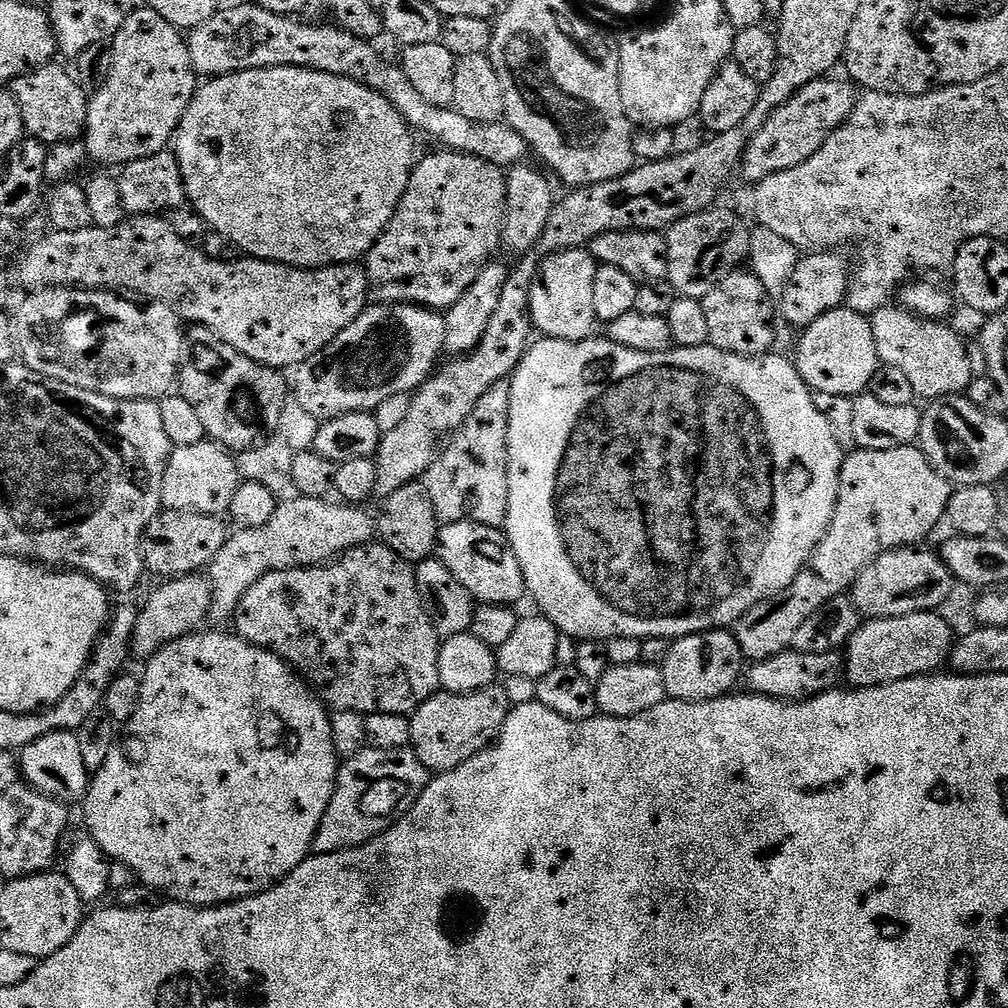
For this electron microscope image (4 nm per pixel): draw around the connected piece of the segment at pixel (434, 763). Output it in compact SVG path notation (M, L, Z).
M499 687L479 688L476 692L437 691L411 713L408 720L410 749L422 767L433 768L431 771L436 774L448 772L489 747L504 725L505 715L506 700Z

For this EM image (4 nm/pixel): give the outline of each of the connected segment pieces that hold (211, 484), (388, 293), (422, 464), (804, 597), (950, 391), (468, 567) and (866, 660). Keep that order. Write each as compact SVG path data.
M195 442L176 446L171 452L172 457L164 468L164 481L160 484L160 500L164 503L163 507L174 512L215 513L220 499L222 504L238 483L238 464L235 464L228 457L231 455L215 442Z
M439 151L432 152L429 156L422 157L421 160L419 157L415 161L408 178L408 186L404 190L404 196L400 199L400 205L396 207L396 212L392 215L392 220L389 224L384 227L382 235L376 239L375 244L372 245L372 249L368 251L366 257L366 275L370 281L371 291L376 296L375 299L377 301L387 302L389 305L419 304L433 310L447 310L452 307L454 302L458 302L458 298L462 298L462 294L474 282L474 278L489 259L488 251L492 248L492 240L494 244L494 237L497 235L498 225L502 215L502 205L504 203L504 172L497 164L486 162L477 156L469 156L467 152Z
M532 258L521 259L524 261L516 269L513 267L509 271L508 280L502 286L502 294L498 298L498 306L486 326L480 343L467 354L452 358L449 364L441 363L432 375L411 393L406 416L402 418L402 422L398 422L394 430L381 435L379 447L374 453L378 461L380 488L391 490L398 485L410 484L423 477L428 465L437 455L438 445L459 428L476 405L476 400L499 380L511 377L520 365L520 359L524 357L530 344L528 290L538 267L535 259L533 261L528 259Z
M905 446L888 450L865 448L852 450L849 456L847 453L840 465L840 485L832 521L828 523L828 528L824 531L819 546L812 552L806 567L798 573L788 591L779 599L751 608L734 625L734 635L745 661L765 660L779 652L789 651L798 626L802 626L802 622L810 618L810 614L817 612L826 602L830 602L836 596L845 595L869 562L884 552L892 551L893 548L919 545L919 540L939 520L941 523L945 519L948 500L953 491L953 485L936 471L935 466L925 458L919 447Z
M885 306L871 313L870 323L874 334L876 355L881 365L889 364L906 374L917 397L931 402L941 396L958 396L968 391L974 369L968 357L968 348L962 336L947 323L936 318L925 318L903 307Z
M453 520L439 529L434 544L438 549L438 559L444 563L446 570L450 570L450 574L454 574L454 578L458 578L458 582L462 582L462 586L466 586L473 601L480 604L512 606L515 605L514 602L520 595L522 597L525 595L524 575L501 529L491 528L473 520Z
M939 611L915 612L905 616L891 616L881 620L865 619L846 645L846 680L852 688L873 688L883 684L893 684L899 680L909 680L915 676L927 676L949 663L954 635L952 628L940 617Z

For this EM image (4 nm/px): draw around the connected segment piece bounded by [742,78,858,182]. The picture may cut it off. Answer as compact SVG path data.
M817 78L797 88L785 104L778 105L765 118L764 125L753 134L752 140L750 136L742 153L742 172L744 168L749 181L755 182L771 172L801 164L817 152L828 139L828 133L835 132L848 119L858 99L857 89L847 79L828 79L832 78Z

